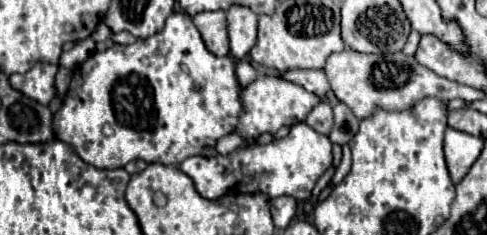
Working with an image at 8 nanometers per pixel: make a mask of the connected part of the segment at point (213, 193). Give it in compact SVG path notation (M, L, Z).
M298 122L290 128L290 134L278 142L270 142L266 146L248 146L228 156L192 156L180 164L180 170L194 180L200 196L206 198L218 198L228 192L262 192L270 198L292 196L296 200L308 200L316 180L330 166L332 142L326 136L314 132L306 122Z

